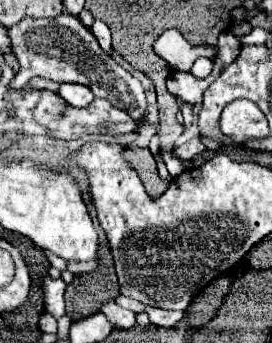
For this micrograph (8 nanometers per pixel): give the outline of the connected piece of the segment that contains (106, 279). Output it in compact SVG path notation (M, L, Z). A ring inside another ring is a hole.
M105 243L99 245L97 261L99 267L95 271L75 275L73 283L69 283L65 289L65 305L71 319L89 317L97 313L105 301L111 301L119 295L113 255Z

